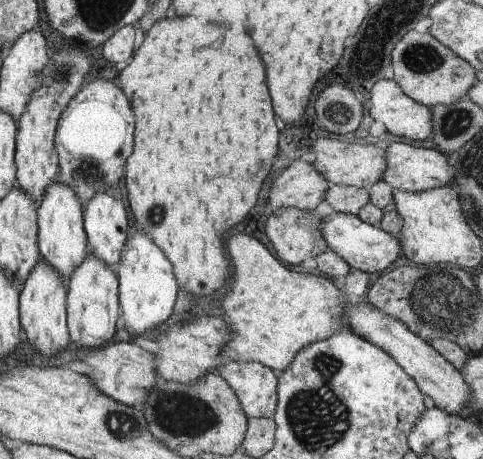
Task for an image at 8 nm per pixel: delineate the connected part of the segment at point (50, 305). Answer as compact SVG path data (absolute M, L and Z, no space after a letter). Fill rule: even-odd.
M39 260L22 284L21 296L18 297L18 310L21 310L22 332L26 334L26 342L42 357L59 356L59 353L68 346L69 334L65 321L65 294L66 284L54 269L51 269L42 260Z

